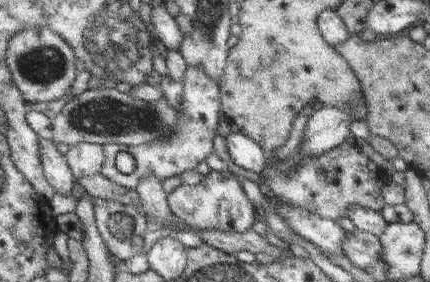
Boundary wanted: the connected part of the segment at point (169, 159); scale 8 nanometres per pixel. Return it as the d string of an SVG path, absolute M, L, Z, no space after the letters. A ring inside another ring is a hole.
M186 66L184 76L180 78L182 96L180 96L180 110L176 113L176 126L170 128L170 136L156 144L140 144L140 146L118 145L117 143L104 146L106 160L101 174L113 180L116 184L134 191L137 184L146 176L154 176L164 180L176 176L186 170L194 170L198 162L212 154L212 138L217 134L216 126L219 110L219 84L206 78L200 66ZM126 152L134 158L134 170L130 174L122 174L116 168L116 156Z

